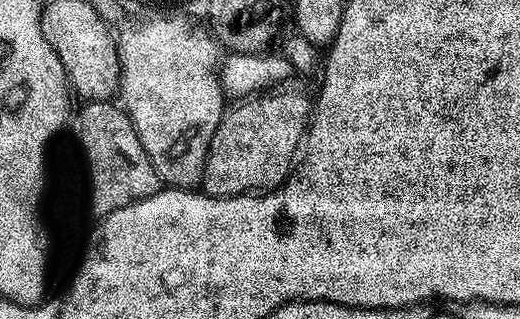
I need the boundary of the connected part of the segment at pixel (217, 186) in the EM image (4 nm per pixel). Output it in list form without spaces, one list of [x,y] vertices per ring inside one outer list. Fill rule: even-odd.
[[[282,88],[279,92],[263,91],[238,102],[235,108],[227,107],[218,123],[216,134],[212,134],[206,165],[202,171],[201,191],[208,196],[245,196],[263,190],[280,188],[286,177],[291,175],[295,163],[294,151],[299,151],[308,125],[312,120],[312,100],[298,88]]]

